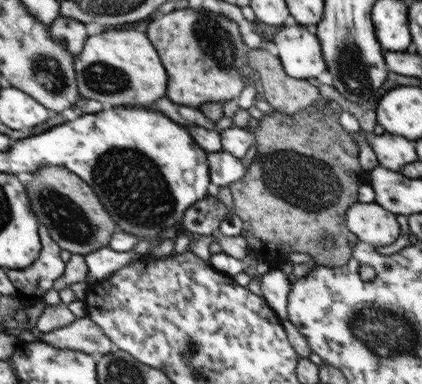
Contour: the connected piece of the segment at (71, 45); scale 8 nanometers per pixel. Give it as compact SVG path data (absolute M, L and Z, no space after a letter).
M64 17L57 18L48 27L48 34L56 44L61 44L74 57L83 51L88 38L86 26L82 22Z

